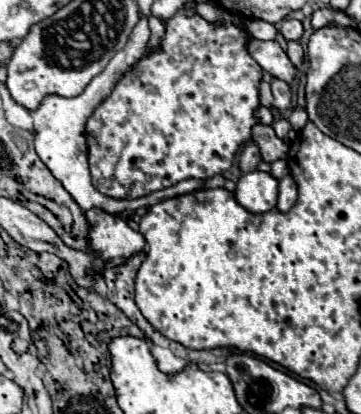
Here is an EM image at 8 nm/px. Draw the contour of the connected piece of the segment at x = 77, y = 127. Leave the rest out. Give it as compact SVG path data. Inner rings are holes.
M140 18L140 22L134 26L134 30L130 32L130 38L126 42L126 46L122 48L122 52L116 52L114 58L110 60L110 64L104 68L102 74L98 74L90 84L88 88L80 94L80 96L74 96L74 98L64 98L64 96L46 96L46 100L42 100L42 104L32 110L32 120L34 120L34 146L36 146L36 154L40 156L40 160L50 168L50 172L54 174L54 178L58 178L62 182L62 186L72 194L72 198L78 202L78 206L82 210L102 210L106 214L112 214L112 216L118 216L126 210L138 210L138 208L144 208L144 206L150 206L150 204L156 204L160 200L166 200L166 198L174 198L174 196L180 196L180 194L188 194L188 192L194 192L194 190L200 190L204 186L204 180L182 180L170 188L164 188L164 190L158 190L158 192L152 192L148 196L142 196L142 198L136 198L136 200L114 200L114 198L108 198L108 196L102 196L90 182L90 172L88 172L88 156L86 156L86 136L84 136L84 124L88 120L88 116L94 112L94 108L106 98L110 96L114 84L118 82L118 78L128 70L132 68L140 58L142 54L146 52L148 48L148 42L150 42L150 28L148 28L148 22L146 18Z

